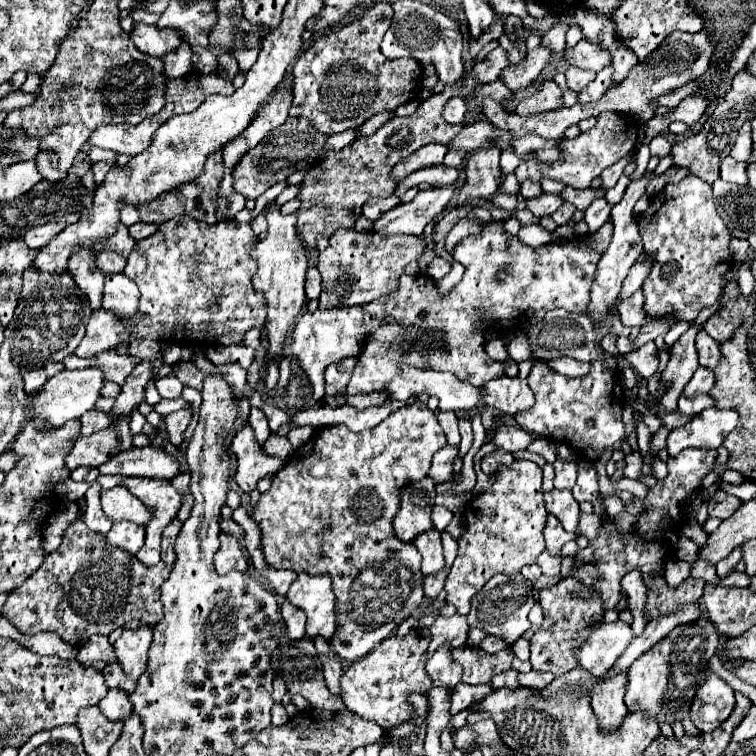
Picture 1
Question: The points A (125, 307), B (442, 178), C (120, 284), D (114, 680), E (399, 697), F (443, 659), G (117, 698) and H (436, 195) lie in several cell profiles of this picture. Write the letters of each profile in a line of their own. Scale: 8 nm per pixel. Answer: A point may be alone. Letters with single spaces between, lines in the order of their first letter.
A C
B
D
E
F
G
H

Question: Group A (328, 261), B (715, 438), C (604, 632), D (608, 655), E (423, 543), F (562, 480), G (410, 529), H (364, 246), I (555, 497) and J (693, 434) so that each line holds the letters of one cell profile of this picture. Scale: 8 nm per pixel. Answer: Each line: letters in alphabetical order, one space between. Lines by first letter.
A H
B J
C D
E
F
G
I

